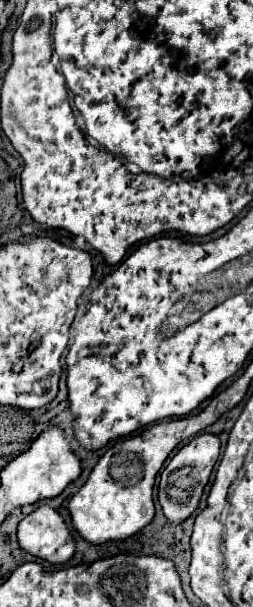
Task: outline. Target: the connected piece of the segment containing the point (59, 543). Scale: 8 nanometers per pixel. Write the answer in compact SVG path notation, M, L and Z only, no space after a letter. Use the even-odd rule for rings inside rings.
M40 506L18 524L18 544L24 552L52 566L66 564L74 554L68 526L50 506Z

